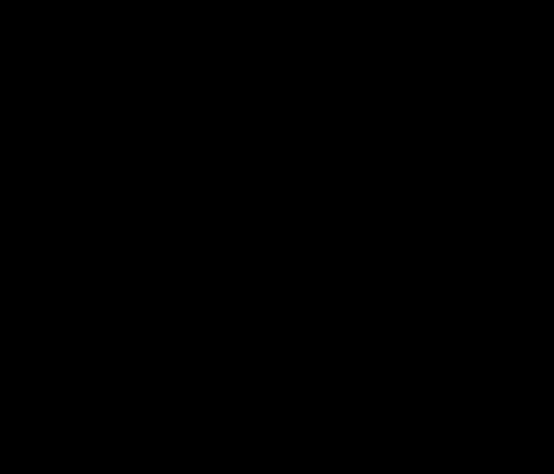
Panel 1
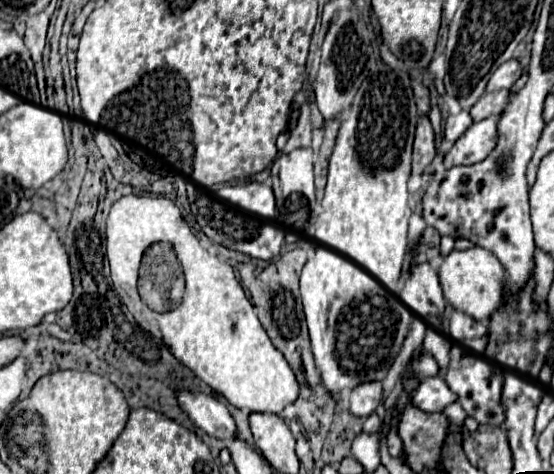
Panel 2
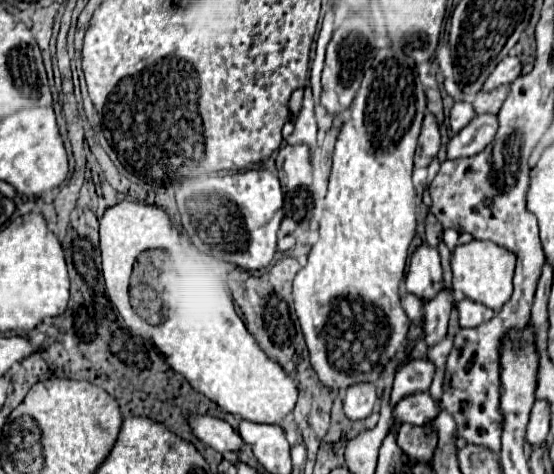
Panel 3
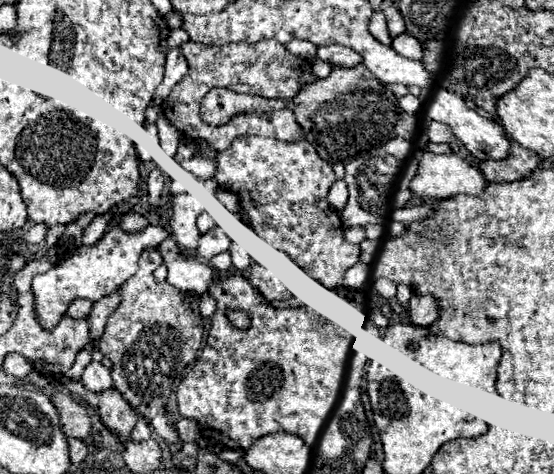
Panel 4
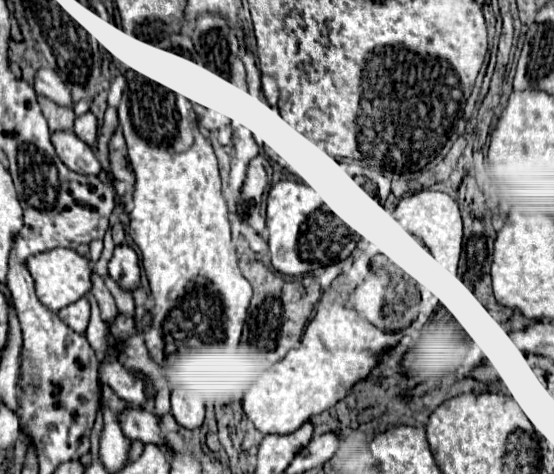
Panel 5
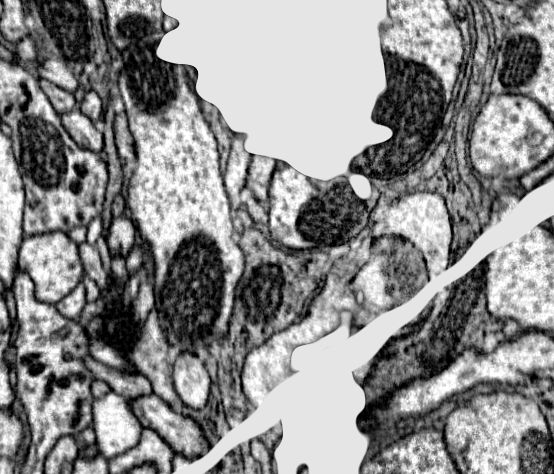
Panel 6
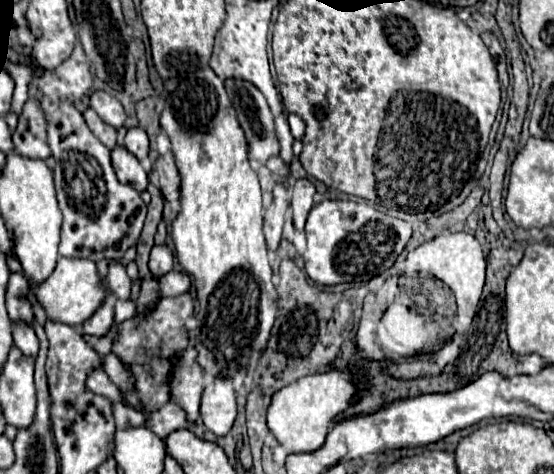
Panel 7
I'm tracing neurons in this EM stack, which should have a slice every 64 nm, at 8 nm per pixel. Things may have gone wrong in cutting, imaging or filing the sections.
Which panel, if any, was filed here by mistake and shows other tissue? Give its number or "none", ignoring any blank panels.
4

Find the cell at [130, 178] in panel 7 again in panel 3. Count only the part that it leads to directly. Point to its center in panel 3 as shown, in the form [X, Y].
[467, 142]

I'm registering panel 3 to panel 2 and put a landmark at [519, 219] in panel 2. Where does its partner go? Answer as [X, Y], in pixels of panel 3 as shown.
[524, 210]

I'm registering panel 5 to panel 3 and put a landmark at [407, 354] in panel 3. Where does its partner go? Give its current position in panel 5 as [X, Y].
[139, 362]

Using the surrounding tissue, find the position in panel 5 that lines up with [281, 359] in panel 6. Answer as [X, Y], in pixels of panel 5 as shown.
[282, 383]

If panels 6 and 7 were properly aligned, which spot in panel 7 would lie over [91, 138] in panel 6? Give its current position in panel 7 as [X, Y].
[132, 171]

